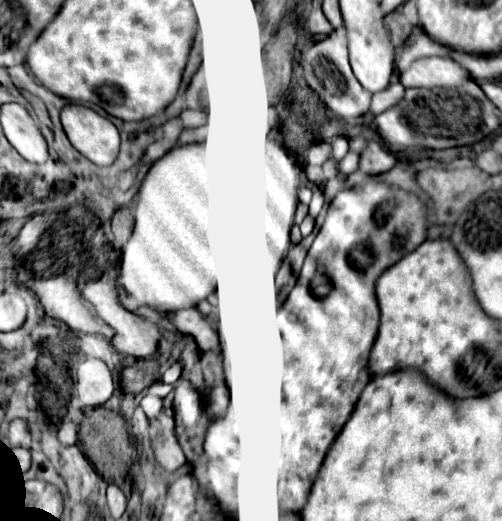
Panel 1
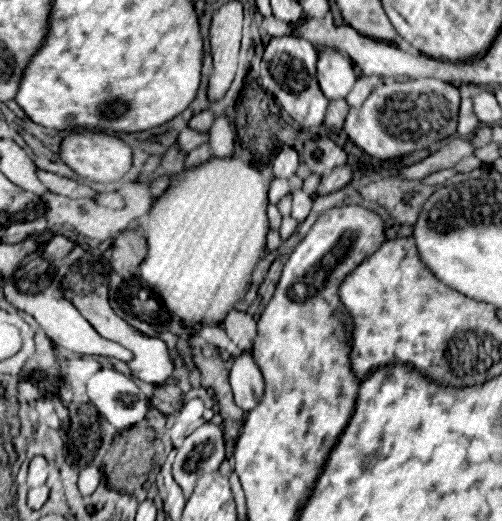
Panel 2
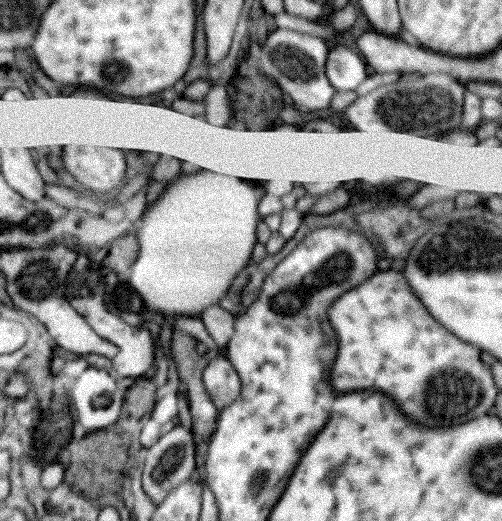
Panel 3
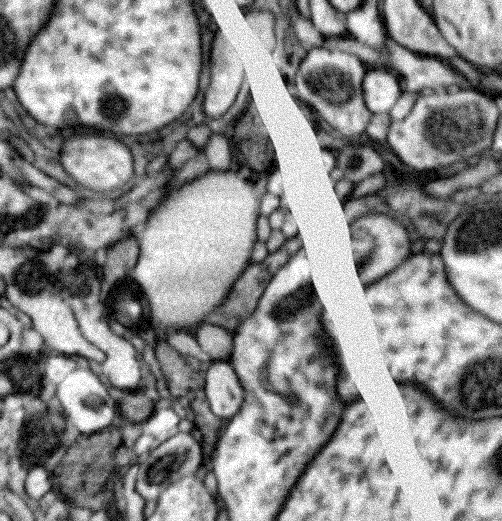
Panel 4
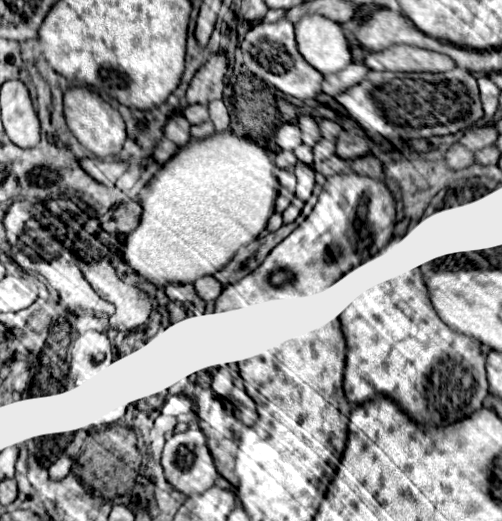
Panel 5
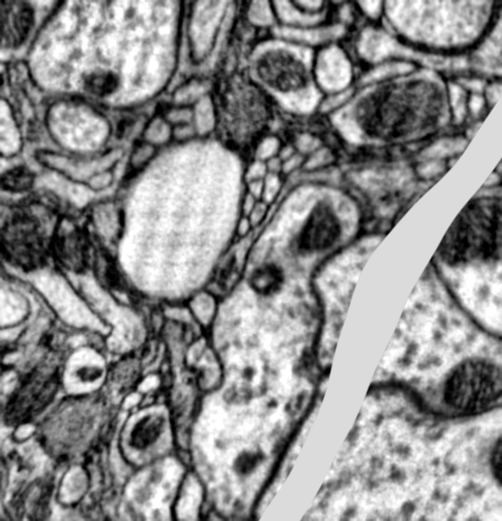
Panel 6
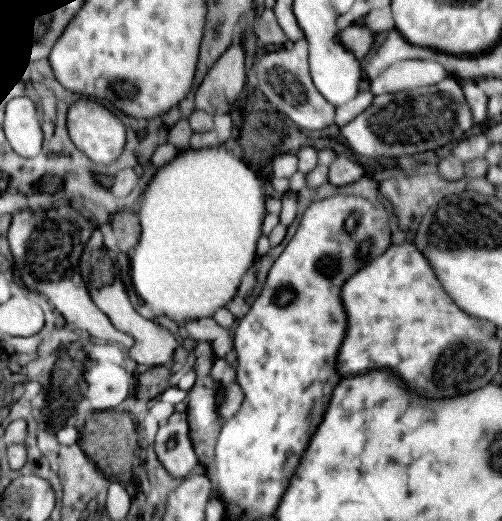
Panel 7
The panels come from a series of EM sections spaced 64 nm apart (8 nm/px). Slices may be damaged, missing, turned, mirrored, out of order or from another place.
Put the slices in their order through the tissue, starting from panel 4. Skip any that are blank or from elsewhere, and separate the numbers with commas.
4, 2, 3, 6, 5, 7, 1

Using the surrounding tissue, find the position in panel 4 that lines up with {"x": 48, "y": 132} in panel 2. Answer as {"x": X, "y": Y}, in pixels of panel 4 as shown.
{"x": 50, "y": 129}

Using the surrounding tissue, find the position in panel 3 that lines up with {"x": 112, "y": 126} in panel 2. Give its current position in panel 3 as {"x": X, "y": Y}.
{"x": 112, "y": 88}

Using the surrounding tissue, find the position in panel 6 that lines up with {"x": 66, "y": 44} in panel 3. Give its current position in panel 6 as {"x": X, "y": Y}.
{"x": 57, "y": 57}

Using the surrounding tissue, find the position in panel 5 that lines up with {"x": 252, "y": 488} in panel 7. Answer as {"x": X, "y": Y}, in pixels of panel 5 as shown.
{"x": 283, "y": 512}

